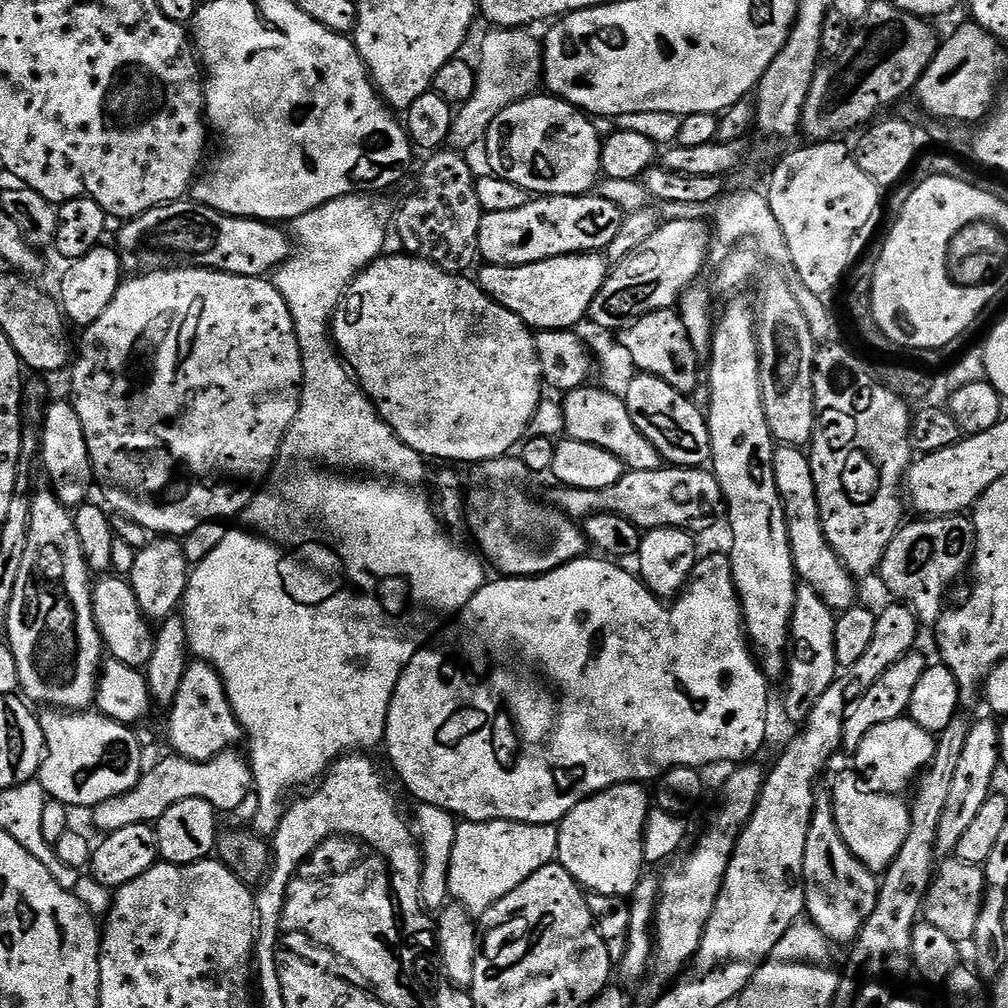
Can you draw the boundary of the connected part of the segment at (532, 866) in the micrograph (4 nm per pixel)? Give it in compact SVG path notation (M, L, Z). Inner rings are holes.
M474 820L457 827L451 871L456 871L469 913L492 912L506 894L518 890L530 874L553 863L562 848L562 832L556 824L531 824L525 820Z

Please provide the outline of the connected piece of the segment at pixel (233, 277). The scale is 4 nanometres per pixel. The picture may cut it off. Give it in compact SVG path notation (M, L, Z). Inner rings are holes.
M169 266L163 270L148 270L140 275L144 276L136 276L133 280L125 279L121 283L114 302L110 302L106 311L91 325L92 332L96 335L96 361L93 362L92 369L84 364L77 366L76 377L72 380L72 388L76 391L74 403L86 430L95 475L136 496L137 502L144 507L144 513L138 516L143 527L168 538L183 538L190 534L190 530L202 526L207 520L223 521L228 518L224 516L236 516L239 512L241 515L256 497L258 489L271 473L280 448L284 445L284 435L290 430L300 409L306 352L302 347L297 317L287 295L263 275L243 276L238 272L225 272L219 268L203 266ZM175 472L176 492L164 492Z

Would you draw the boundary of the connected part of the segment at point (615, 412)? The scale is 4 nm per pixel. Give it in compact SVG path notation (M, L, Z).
M580 384L570 391L562 403L562 420L565 429L574 432L579 440L598 440L605 442L610 450L624 457L625 465L636 470L654 470L663 467L664 459L660 452L641 434L624 398L602 386Z

